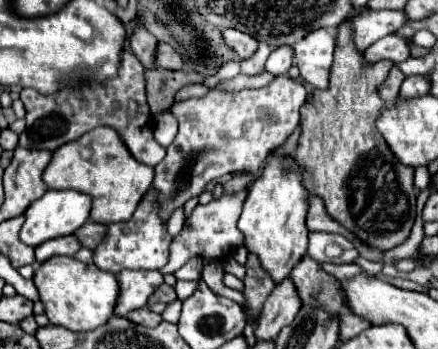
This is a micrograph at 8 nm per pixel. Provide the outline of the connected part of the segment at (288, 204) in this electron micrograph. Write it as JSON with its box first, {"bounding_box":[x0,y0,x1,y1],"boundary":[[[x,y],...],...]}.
{"bounding_box":[238,153,308,283],"boundary":[[[270,153],[268,165],[264,167],[262,175],[252,183],[250,195],[244,203],[238,229],[246,237],[246,249],[250,253],[256,253],[262,267],[268,271],[268,275],[280,283],[284,277],[290,275],[292,267],[306,255],[308,247],[308,229],[306,229],[306,213],[308,213],[308,193],[302,185],[302,169],[296,165],[290,165],[286,173],[282,173],[282,161],[286,157],[292,159],[292,155],[280,155]]]}

